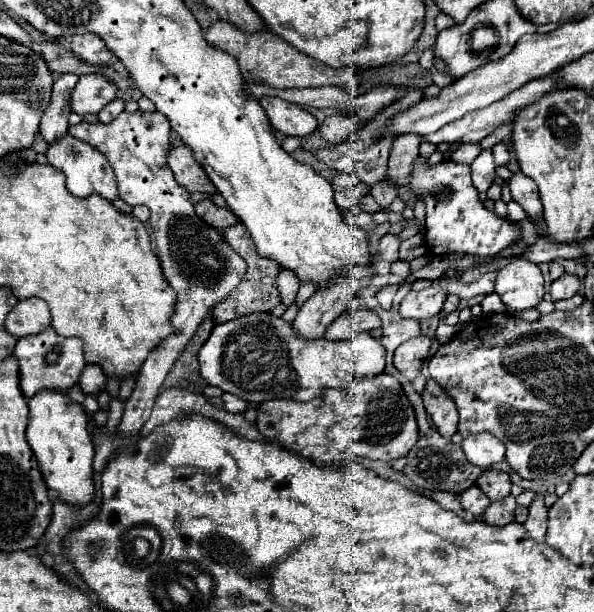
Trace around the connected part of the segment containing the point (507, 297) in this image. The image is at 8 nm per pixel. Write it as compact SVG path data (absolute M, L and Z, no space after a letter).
M525 256L511 258L507 266L497 270L495 294L499 294L503 304L511 310L537 306L545 294L543 274L539 266L529 262Z

